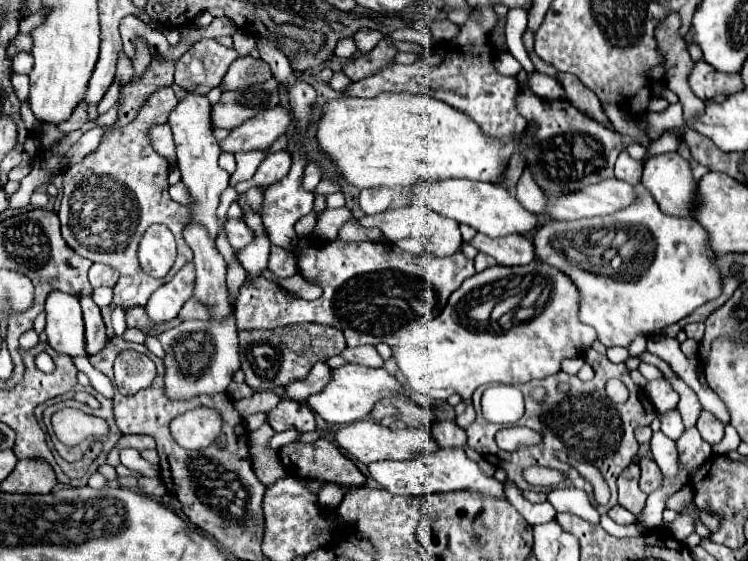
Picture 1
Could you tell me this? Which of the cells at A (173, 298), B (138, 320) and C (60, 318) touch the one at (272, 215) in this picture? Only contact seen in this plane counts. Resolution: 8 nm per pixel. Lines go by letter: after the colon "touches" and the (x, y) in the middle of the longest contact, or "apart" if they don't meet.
A: apart
B: apart
C: apart

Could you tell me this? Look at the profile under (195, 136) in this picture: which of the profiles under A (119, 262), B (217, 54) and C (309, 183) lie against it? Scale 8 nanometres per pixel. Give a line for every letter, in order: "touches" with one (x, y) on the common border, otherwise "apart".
A: touches (188, 216)
B: touches (197, 92)
C: apart

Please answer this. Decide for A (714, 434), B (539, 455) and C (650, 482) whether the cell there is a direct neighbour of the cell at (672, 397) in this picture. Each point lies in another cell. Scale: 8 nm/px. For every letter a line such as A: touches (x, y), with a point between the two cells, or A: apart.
A: apart
B: touches (650, 401)
C: apart

